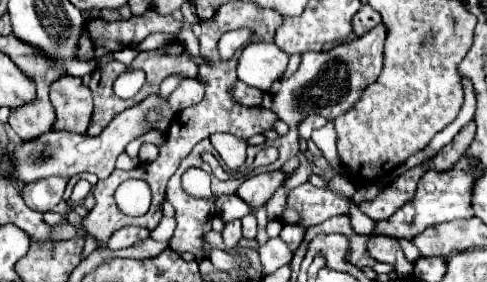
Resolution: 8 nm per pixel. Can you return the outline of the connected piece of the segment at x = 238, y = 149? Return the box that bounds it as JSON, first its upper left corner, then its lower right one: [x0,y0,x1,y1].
[210,134,248,170]

